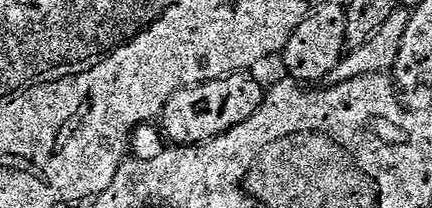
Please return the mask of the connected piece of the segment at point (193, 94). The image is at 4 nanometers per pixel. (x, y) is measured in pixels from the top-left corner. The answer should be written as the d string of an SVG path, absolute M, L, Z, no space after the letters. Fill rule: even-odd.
M248 72L229 73L214 81L202 85L192 85L167 99L165 109L159 118L159 125L165 128L174 146L202 145L205 141L215 139L239 123L247 123L265 98L265 89Z

